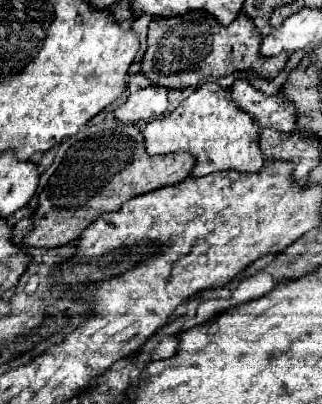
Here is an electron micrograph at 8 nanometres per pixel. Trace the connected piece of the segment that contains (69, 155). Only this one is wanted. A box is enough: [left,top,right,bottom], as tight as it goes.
[22,116,194,248]

